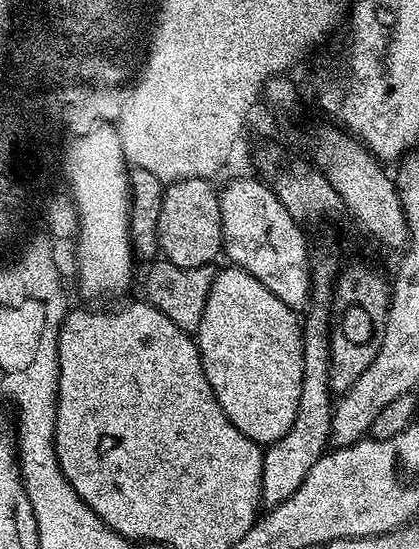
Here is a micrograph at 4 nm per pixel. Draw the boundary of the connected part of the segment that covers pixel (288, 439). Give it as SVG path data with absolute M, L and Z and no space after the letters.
M326 312L311 313L305 317L303 335L303 378L301 379L301 399L297 403L297 419L293 427L281 439L263 449L263 470L261 471L262 504L272 507L281 504L301 483L313 468L313 463L328 452L331 439L331 410L333 394L329 383L329 317Z

